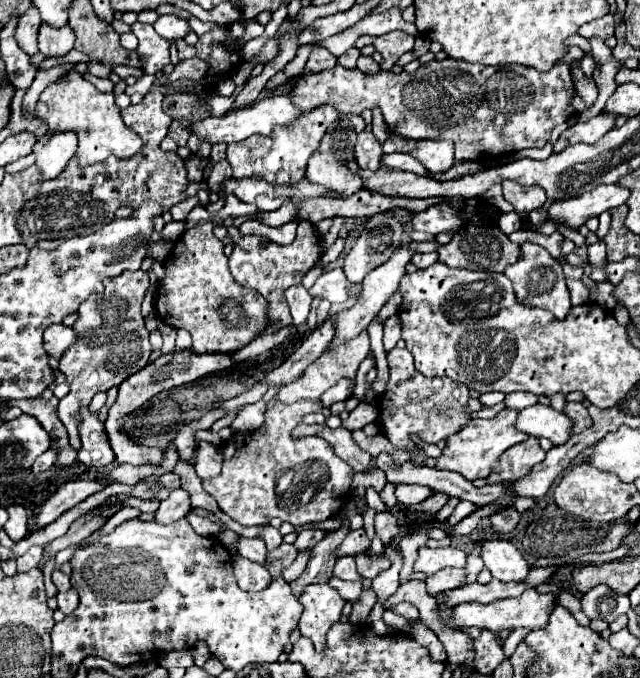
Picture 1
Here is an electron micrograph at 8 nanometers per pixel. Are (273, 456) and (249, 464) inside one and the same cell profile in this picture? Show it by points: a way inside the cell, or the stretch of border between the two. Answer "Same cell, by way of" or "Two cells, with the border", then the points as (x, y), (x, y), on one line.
Same cell, by way of (261, 460)

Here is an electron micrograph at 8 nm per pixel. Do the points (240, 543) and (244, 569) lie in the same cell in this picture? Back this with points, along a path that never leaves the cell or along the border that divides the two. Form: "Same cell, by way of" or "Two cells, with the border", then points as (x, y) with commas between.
Two cells, with the border (235, 554), (238, 554), (243, 558), (248, 558), (249, 560), (251, 560), (251, 562), (256, 562), (257, 564), (264, 565)

